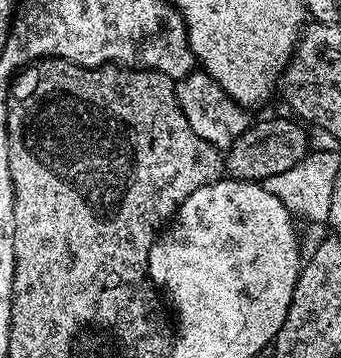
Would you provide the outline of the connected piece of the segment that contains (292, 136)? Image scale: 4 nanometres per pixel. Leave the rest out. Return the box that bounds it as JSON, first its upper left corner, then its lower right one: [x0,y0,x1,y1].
[224,117,310,183]

